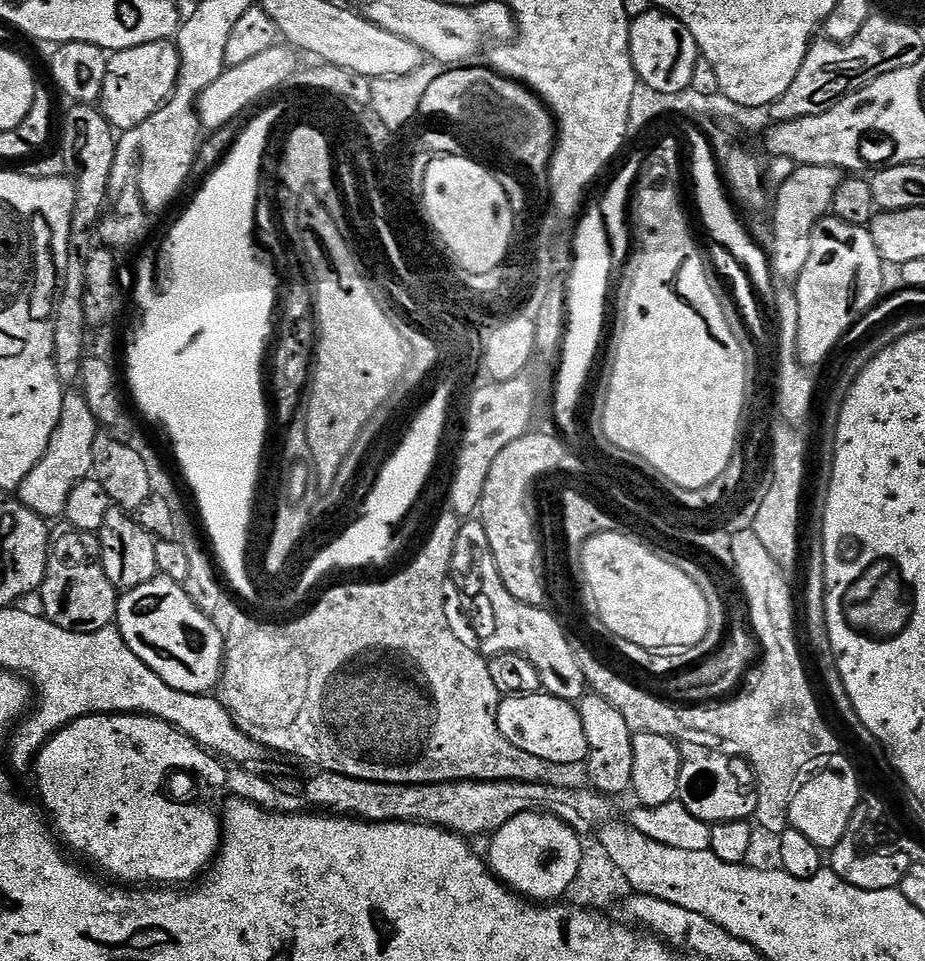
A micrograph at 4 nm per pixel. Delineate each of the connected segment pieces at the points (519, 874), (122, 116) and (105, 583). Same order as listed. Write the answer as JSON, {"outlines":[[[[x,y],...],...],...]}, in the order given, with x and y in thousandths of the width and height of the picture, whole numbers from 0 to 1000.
{"outlines":[[[[570,845],[554,851],[531,871],[525,895],[549,922],[577,939],[605,939],[627,915],[634,878],[617,858],[589,845]]],[[[185,41],[168,42],[124,55],[117,63],[112,97],[106,105],[121,133],[145,133],[181,108],[195,83],[195,67],[196,52]]],[[[75,552],[75,553],[76,554],[71,555],[70,558],[67,559],[66,562],[62,564],[62,566],[61,566],[61,563],[58,566],[59,582],[62,579],[62,581],[65,582],[66,585],[70,587],[69,599],[71,602],[74,602],[74,609],[71,609],[69,612],[69,641],[70,643],[68,642],[68,644],[66,644],[64,648],[68,655],[76,655],[76,656],[80,656],[81,658],[86,658],[86,659],[102,659],[108,655],[120,653],[122,652],[122,650],[126,648],[128,638],[130,636],[130,625],[132,623],[132,620],[129,615],[125,617],[126,609],[123,607],[123,604],[122,604],[123,609],[121,609],[121,604],[119,600],[117,600],[116,593],[112,592],[112,579],[110,575],[108,575],[108,562],[107,562],[108,558],[105,557],[105,555],[103,554],[88,554],[83,552]]]]}

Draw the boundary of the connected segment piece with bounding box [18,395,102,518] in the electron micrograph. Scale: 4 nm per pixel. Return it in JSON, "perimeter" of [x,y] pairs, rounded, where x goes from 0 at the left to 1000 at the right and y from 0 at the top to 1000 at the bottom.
{"perimeter":[[[75,411],[69,418],[69,431],[65,441],[61,445],[61,454],[56,458],[48,479],[28,498],[21,501],[19,518],[30,529],[37,531],[43,537],[57,539],[68,538],[75,531],[77,516],[82,507],[101,494],[99,486],[105,486],[104,457],[110,451],[110,442],[99,429],[98,421],[90,411]]]}

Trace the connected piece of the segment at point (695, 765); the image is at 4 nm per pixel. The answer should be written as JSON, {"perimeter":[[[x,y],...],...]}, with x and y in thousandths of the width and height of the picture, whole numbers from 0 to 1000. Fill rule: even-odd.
{"perimeter":[[[739,774],[737,778],[737,795],[738,798],[742,800],[742,824],[744,820],[744,827],[737,830],[738,837],[742,838],[744,843],[746,843],[750,848],[755,850],[755,852],[761,853],[763,856],[768,858],[779,857],[779,856],[787,856],[789,854],[800,854],[800,853],[808,853],[812,852],[815,849],[815,845],[823,840],[823,827],[818,822],[816,816],[818,815],[818,807],[812,795],[809,794],[808,790],[803,786],[800,785],[791,785],[796,787],[782,787],[781,784],[774,783],[770,787],[770,783],[768,779],[764,778],[761,774]]]}

